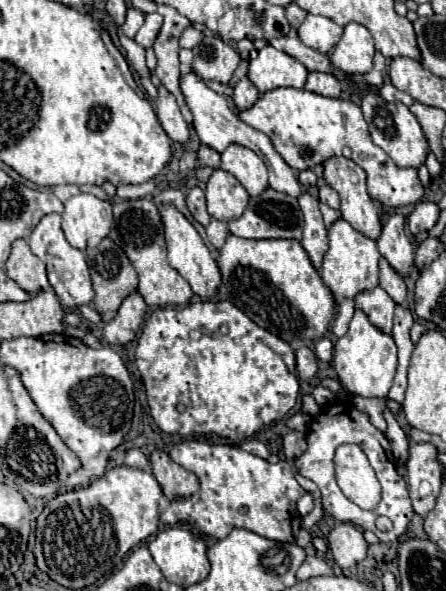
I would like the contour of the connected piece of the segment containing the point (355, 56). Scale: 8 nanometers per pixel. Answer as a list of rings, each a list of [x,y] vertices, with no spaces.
[[[351,22],[345,26],[331,62],[345,74],[365,74],[373,68],[373,54],[375,46],[371,32],[365,26]]]

